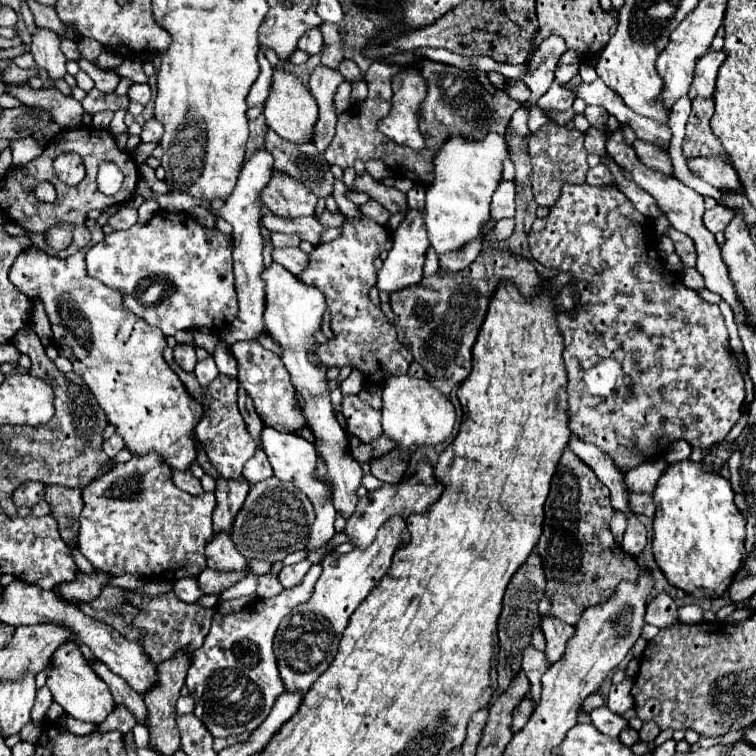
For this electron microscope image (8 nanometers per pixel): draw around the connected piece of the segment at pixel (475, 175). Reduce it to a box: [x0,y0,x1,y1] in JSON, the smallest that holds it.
[425,133,505,255]

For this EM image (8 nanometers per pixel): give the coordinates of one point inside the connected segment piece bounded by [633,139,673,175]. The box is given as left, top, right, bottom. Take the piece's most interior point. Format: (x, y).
(655, 158)

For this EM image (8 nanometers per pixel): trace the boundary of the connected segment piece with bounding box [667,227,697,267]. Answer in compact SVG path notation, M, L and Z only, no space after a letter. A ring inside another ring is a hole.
M673 227L667 229L667 235L673 239L673 243L675 243L675 253L681 257L683 265L685 265L685 267L693 267L697 257L695 257L695 245L693 245L691 237L685 237L683 233L675 231Z

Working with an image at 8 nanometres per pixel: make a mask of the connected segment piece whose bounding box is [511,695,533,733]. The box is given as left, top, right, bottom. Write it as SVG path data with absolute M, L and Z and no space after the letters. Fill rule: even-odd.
M527 695L527 697L517 705L517 709L513 709L513 723L511 723L511 731L513 731L513 733L521 731L521 727L525 727L525 723L529 721L531 713L533 713L533 699Z

